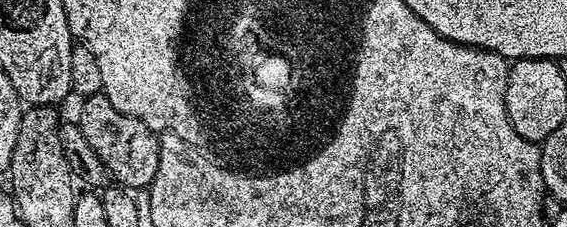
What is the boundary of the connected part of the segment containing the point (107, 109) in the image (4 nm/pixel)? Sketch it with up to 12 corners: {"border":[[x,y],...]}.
{"border":[[100,92],[76,123],[121,188],[156,179],[160,138]]}

